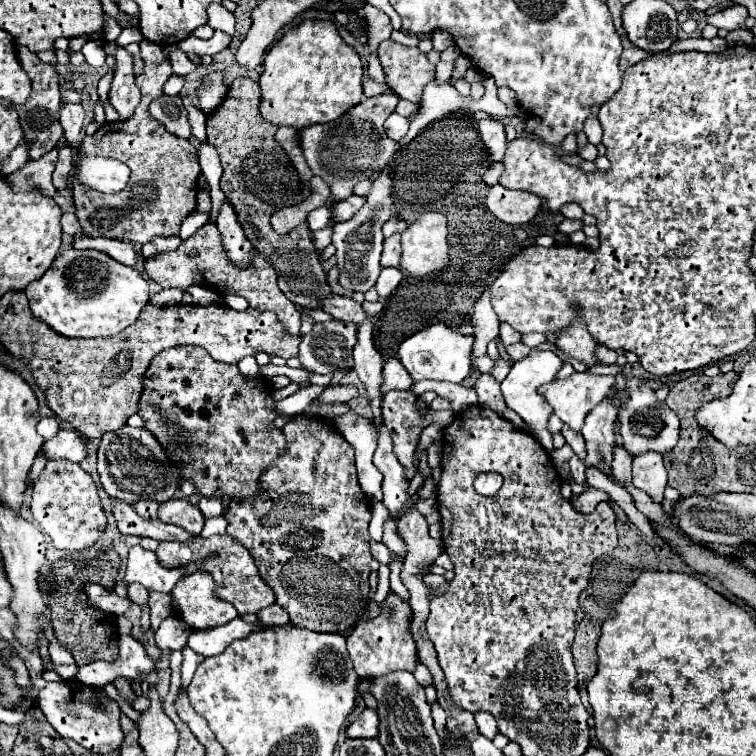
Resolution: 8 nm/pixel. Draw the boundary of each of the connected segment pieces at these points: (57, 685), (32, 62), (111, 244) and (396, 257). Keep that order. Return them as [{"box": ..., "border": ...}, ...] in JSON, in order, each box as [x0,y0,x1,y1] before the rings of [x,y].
[{"box":[38,680,124,754],"border":[[[62,680],[62,682],[48,682],[38,696],[38,706],[44,712],[46,720],[52,728],[62,736],[82,744],[86,750],[96,754],[108,754],[118,750],[124,732],[120,728],[120,706],[110,696],[102,696],[96,688],[90,688],[78,680]]]},{"box":[18,46,64,160],"border":[[[18,46],[18,60],[22,64],[22,68],[28,72],[30,80],[32,80],[32,94],[28,98],[26,104],[18,106],[18,116],[20,116],[20,124],[30,124],[28,132],[30,132],[30,158],[38,160],[40,156],[44,156],[46,152],[50,152],[52,148],[56,148],[58,140],[64,136],[62,126],[58,122],[58,108],[60,108],[60,84],[58,84],[58,72],[54,70],[54,66],[40,62],[40,58],[30,52],[28,48],[20,48]]]},{"box":[80,236,138,266],"border":[[[84,236],[80,240],[80,248],[94,248],[100,252],[106,252],[108,256],[112,256],[114,260],[126,264],[126,266],[134,266],[138,262],[138,256],[132,248],[132,242],[122,242],[122,240],[110,240],[110,238],[88,238]]]},{"box":[380,234,402,268],"border":[[[392,234],[390,238],[384,240],[384,250],[382,250],[382,260],[380,266],[392,266],[400,268],[400,258],[402,258],[402,244],[400,244],[400,234]]]}]

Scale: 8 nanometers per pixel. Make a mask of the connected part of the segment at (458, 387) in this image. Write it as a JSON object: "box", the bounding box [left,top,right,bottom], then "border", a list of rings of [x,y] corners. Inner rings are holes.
{"box":[412,380,478,412],"border":[[[422,380],[422,382],[416,382],[412,386],[412,392],[416,396],[424,394],[424,392],[436,392],[438,396],[446,398],[452,406],[454,412],[464,412],[466,408],[474,408],[478,406],[478,398],[476,398],[476,392],[472,388],[466,388],[462,384],[452,384],[452,382],[438,382],[438,380]]]}

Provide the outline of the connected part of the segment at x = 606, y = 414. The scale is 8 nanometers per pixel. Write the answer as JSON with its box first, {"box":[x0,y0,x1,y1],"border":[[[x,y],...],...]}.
{"box":[582,398,618,468],"border":[[[606,398],[586,416],[586,424],[582,428],[582,436],[586,438],[586,448],[588,448],[586,464],[598,468],[600,458],[606,458],[606,462],[610,464],[612,446],[616,444],[614,438],[616,420],[618,420],[618,404],[612,398]]]}

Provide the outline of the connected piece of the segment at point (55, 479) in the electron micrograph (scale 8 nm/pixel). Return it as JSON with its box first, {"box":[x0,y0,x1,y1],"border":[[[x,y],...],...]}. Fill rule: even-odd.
{"box":[32,460,106,552],"border":[[[48,460],[46,468],[34,480],[32,492],[32,516],[40,524],[42,532],[52,538],[52,544],[64,552],[84,552],[92,548],[106,528],[106,512],[98,496],[98,486],[92,476],[80,468],[78,462]],[[56,462],[64,462],[56,466]]]}

